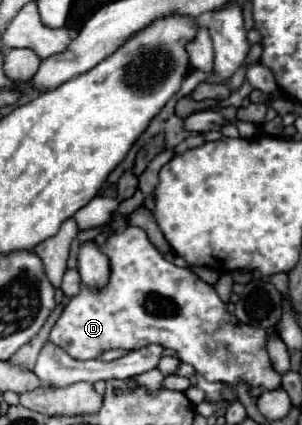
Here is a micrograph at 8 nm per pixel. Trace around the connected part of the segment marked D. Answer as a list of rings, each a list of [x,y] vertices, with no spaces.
[[[128,226],[124,232],[112,234],[104,244],[104,252],[110,258],[110,282],[102,290],[88,288],[86,294],[70,298],[50,332],[48,340],[52,344],[64,348],[64,352],[68,352],[76,360],[92,360],[98,358],[102,352],[114,348],[138,350],[148,344],[160,344],[174,350],[182,362],[192,364],[194,370],[208,382],[226,382],[230,386],[238,386],[240,382],[244,382],[252,388],[262,386],[266,390],[274,390],[280,386],[282,376],[272,368],[266,352],[266,331],[260,326],[240,324],[238,318],[226,310],[224,302],[210,284],[196,278],[192,270],[178,268],[170,260],[162,258],[162,254],[150,244],[142,228]]]

